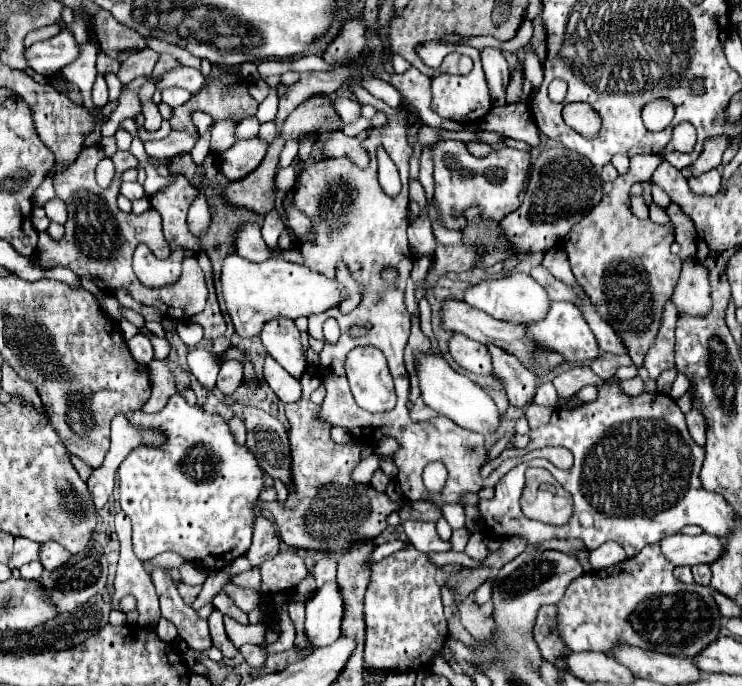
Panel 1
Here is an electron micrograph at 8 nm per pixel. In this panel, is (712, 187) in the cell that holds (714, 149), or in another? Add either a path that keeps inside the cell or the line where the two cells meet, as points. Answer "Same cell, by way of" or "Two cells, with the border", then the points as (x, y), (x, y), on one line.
Two cells, with the border (688, 177), (697, 177), (701, 176), (701, 174), (709, 172), (709, 170), (721, 169)

